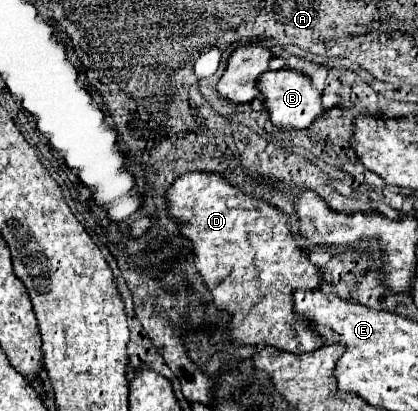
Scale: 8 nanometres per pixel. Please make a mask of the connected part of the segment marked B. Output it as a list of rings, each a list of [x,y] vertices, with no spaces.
[[[268,70],[256,80],[256,88],[262,94],[264,108],[270,114],[270,122],[276,128],[294,128],[304,130],[308,128],[314,118],[324,114],[324,108],[320,104],[320,92],[308,82],[308,78],[302,72],[296,70]]]

